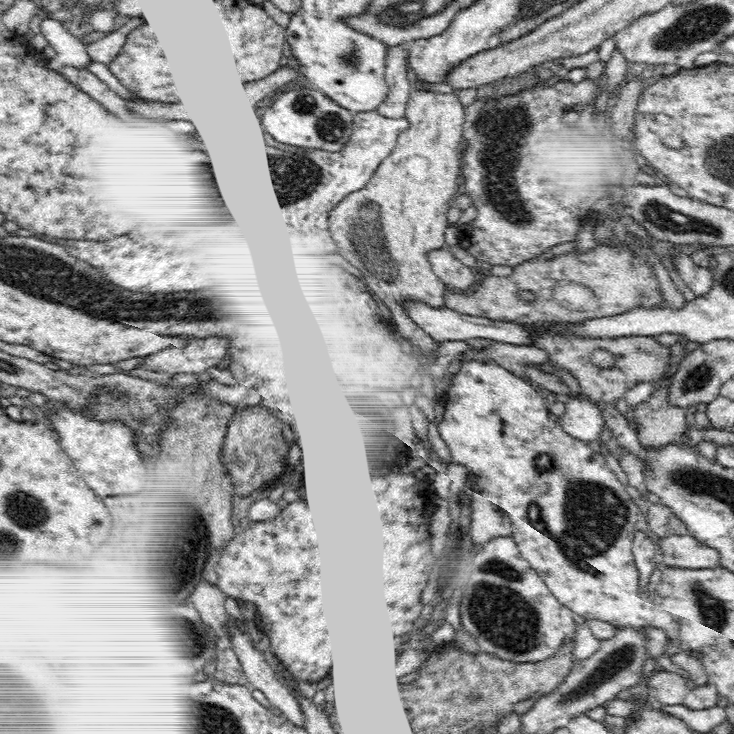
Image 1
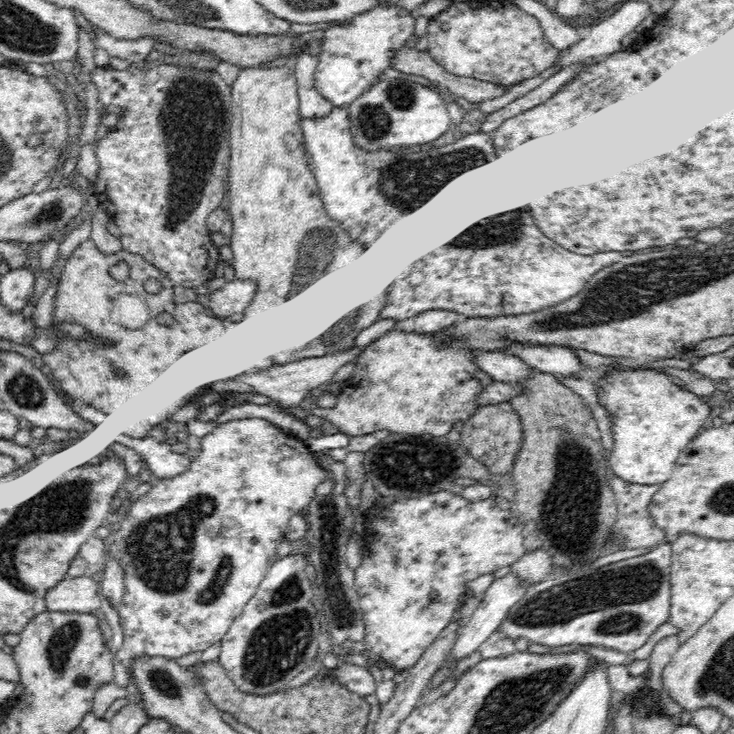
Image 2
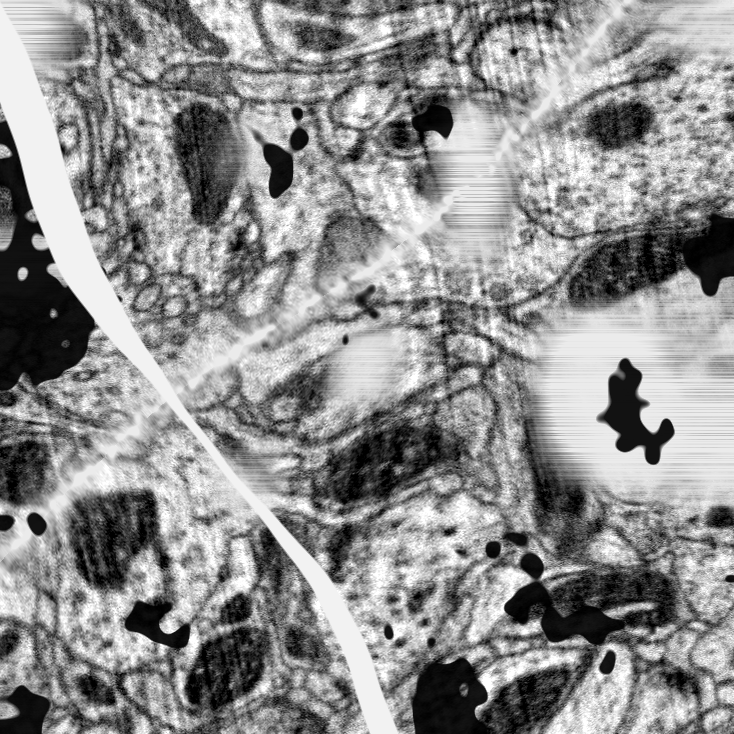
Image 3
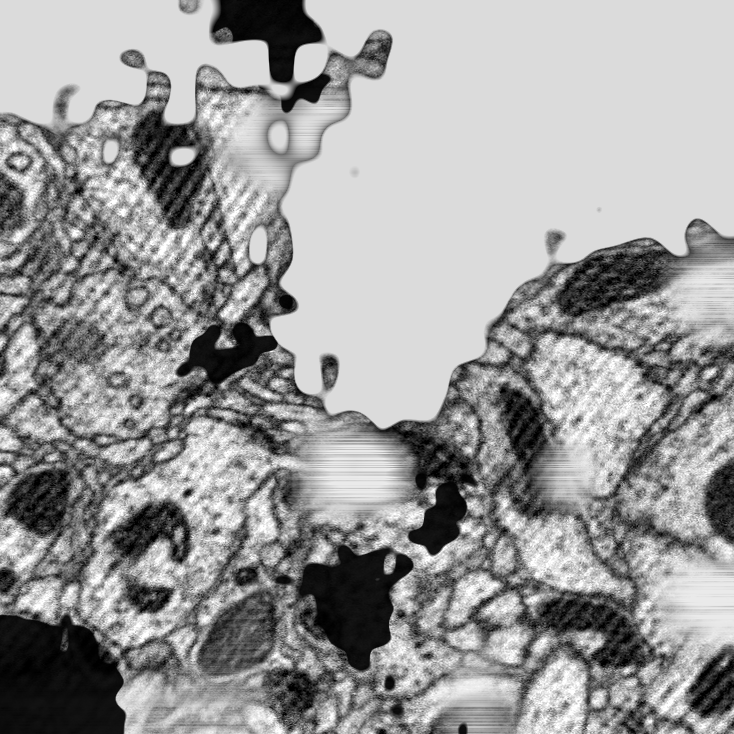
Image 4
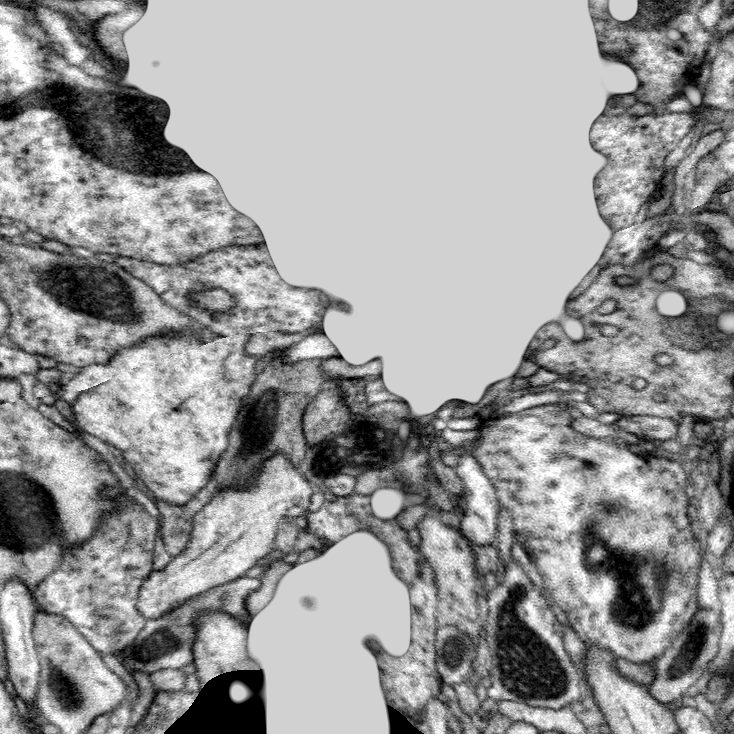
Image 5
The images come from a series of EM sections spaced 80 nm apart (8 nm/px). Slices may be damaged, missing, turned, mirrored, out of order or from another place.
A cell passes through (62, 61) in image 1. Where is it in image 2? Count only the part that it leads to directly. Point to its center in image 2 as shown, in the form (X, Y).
(605, 38)

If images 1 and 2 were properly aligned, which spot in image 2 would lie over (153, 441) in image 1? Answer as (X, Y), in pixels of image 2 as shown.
(614, 430)

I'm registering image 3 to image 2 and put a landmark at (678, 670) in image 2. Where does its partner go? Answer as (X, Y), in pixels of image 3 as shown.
(711, 649)

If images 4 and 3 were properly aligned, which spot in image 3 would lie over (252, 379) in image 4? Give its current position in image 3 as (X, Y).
(236, 404)

